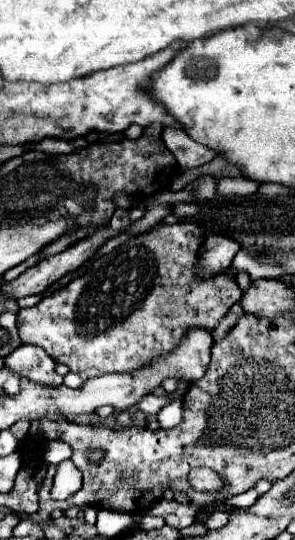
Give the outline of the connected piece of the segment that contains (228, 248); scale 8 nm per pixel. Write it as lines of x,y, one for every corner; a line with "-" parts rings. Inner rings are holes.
213,233
207,237
205,241
205,253
199,259
199,273
203,277
213,277
219,273
225,273
231,267
231,261
235,257
235,253
241,249
241,245
237,241
233,241
231,237

